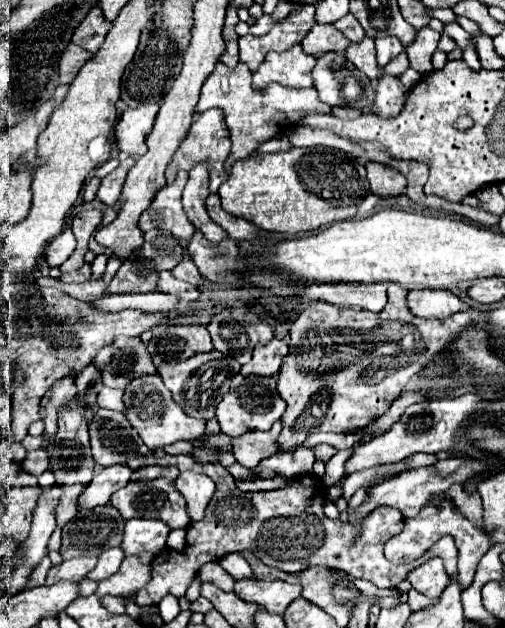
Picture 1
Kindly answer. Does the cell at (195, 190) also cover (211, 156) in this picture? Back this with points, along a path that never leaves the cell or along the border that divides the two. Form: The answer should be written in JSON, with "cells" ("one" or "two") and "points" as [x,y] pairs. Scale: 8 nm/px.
{"cells":"two","points":[[189,171],[200,162],[208,161],[209,163],[213,163],[214,170],[213,174],[211,175],[210,181],[211,192]]}

